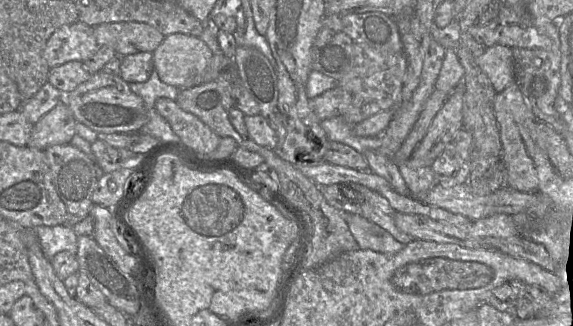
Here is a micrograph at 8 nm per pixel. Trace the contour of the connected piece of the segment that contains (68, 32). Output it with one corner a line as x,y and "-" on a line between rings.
77,21
55,30
47,41
43,57
53,68
70,61
87,61
98,48
94,27

